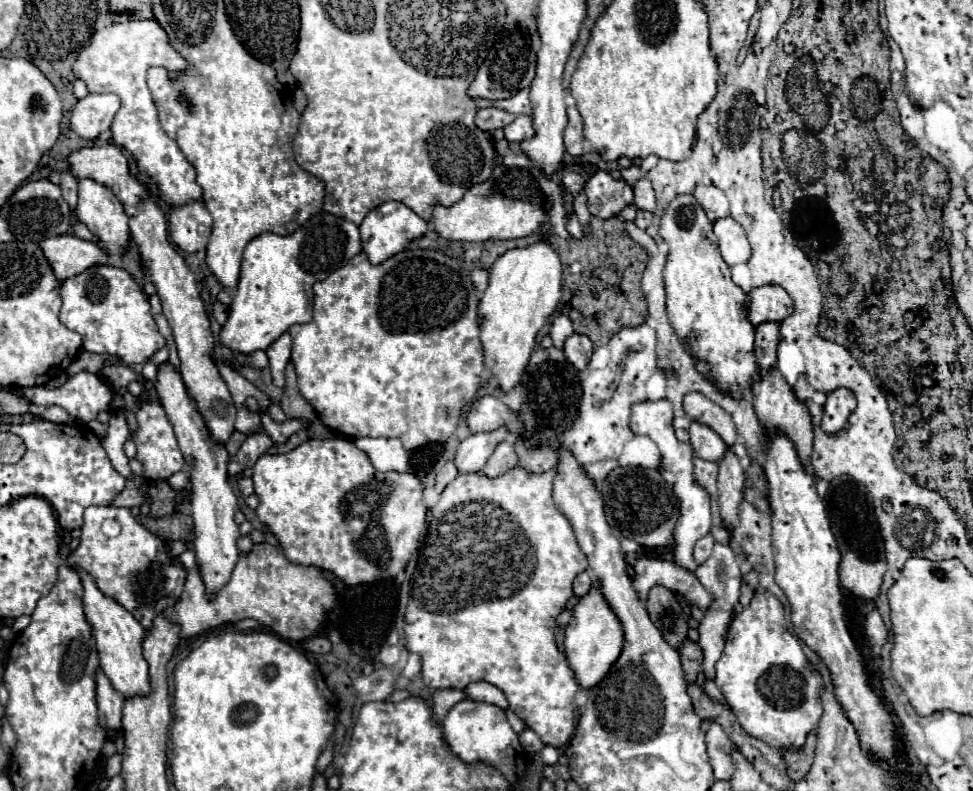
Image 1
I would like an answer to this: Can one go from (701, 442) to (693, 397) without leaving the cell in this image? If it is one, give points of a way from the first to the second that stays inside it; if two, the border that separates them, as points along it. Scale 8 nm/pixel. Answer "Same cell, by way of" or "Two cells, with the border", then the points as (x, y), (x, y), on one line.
Two cells, with the border (692, 421), (710, 426), (729, 446)

